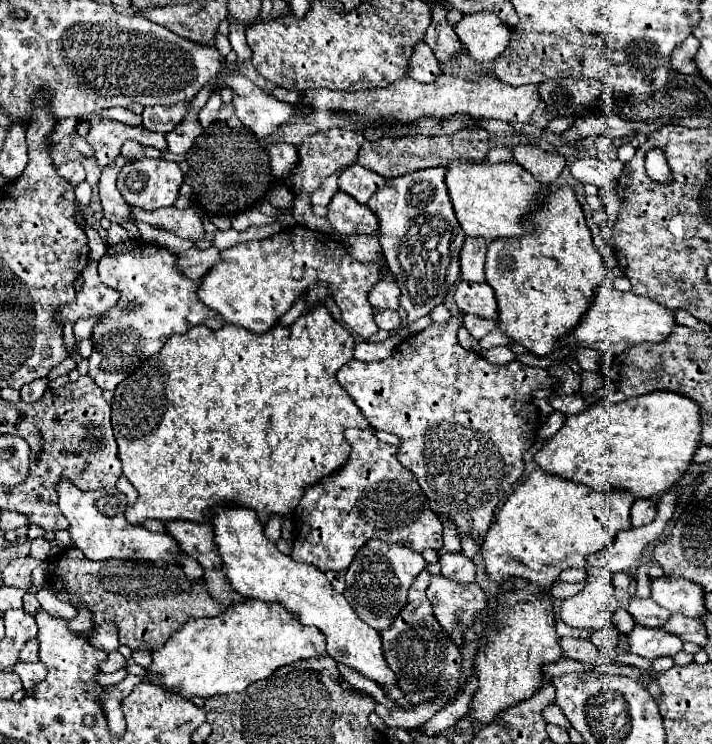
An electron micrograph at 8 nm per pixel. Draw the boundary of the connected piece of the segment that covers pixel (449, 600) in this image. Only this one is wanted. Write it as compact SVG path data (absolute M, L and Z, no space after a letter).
M442 573L430 577L426 595L434 607L438 623L458 645L464 643L464 633L480 617L480 611L486 611L486 595L478 583L460 585Z

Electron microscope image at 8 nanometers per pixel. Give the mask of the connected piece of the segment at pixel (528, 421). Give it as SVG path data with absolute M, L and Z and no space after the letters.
M452 317L446 325L434 323L432 327L424 329L424 331L420 331L420 333L416 333L416 335L410 335L408 339L404 339L404 341L394 349L394 353L392 353L390 357L382 359L382 361L370 361L370 363L366 363L366 361L352 359L350 363L346 363L346 365L338 371L338 381L340 381L340 385L350 393L350 397L354 399L354 403L360 407L362 415L366 417L366 421L370 423L372 429L382 429L382 431L394 433L394 435L398 435L398 437L402 439L402 445L400 445L400 449L398 449L398 459L402 461L402 465L404 465L406 469L410 469L410 471L416 475L416 479L418 479L422 491L426 493L426 497L428 497L428 501L430 501L430 509L432 509L434 513L438 513L438 515L446 515L446 517L454 519L456 525L458 525L460 537L462 537L462 535L472 535L478 543L482 543L482 539L484 539L484 535L486 535L486 531L488 531L488 527L490 527L490 523L492 523L494 509L496 509L498 503L506 497L508 489L510 489L516 481L520 481L520 475L522 475L522 471L524 471L524 461L522 461L524 451L528 449L528 445L530 445L532 439L536 437L536 429L538 429L538 407L532 403L532 391L536 391L536 389L548 389L548 387L558 387L560 381L554 379L552 375L548 375L544 369L524 365L524 363L518 361L518 359L512 361L512 363L508 363L508 365L492 365L492 363L488 363L484 357L480 357L478 353L466 351L466 349L458 343L456 331L458 331L458 319L456 319L456 317Z

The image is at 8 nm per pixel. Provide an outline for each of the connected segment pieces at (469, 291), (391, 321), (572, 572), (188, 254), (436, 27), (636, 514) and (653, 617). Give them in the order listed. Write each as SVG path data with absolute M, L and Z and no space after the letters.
M460 281L454 293L454 299L464 313L472 313L484 319L498 317L498 303L494 297L494 289L488 283Z
M374 309L374 321L380 325L380 329L396 329L400 325L398 311L394 309Z
M564 569L560 573L560 581L568 581L568 583L578 583L578 581L584 581L586 579L586 573L584 569Z
M190 247L176 255L176 269L184 273L186 277L192 277L192 281L200 279L216 261L220 261L220 251L216 247L210 249L198 249Z
M430 3L430 5L432 5L432 21L426 29L424 43L428 43L428 47L434 51L438 61L446 61L454 53L464 51L464 47L458 35L454 33L454 29L446 21L448 11L440 3Z
M636 499L630 511L630 521L634 527L646 525L656 517L656 499Z
M630 599L628 611L634 617L636 625L644 627L662 627L670 617L670 613L664 607L656 605L652 599Z

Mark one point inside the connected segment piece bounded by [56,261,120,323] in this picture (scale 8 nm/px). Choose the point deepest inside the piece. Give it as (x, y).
(95, 298)

